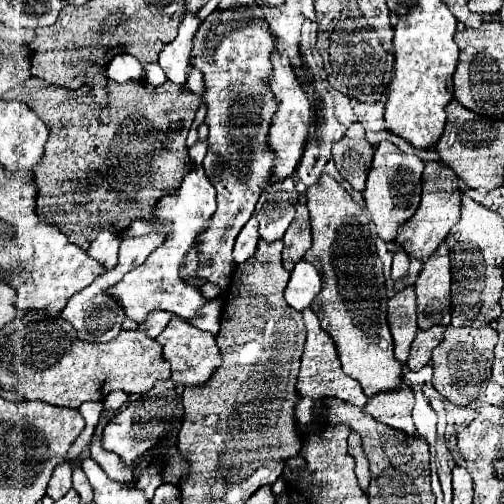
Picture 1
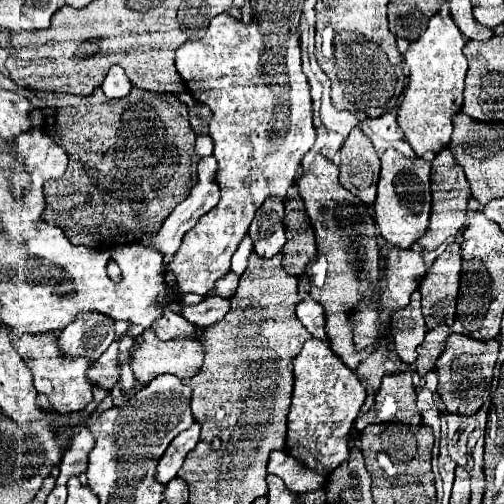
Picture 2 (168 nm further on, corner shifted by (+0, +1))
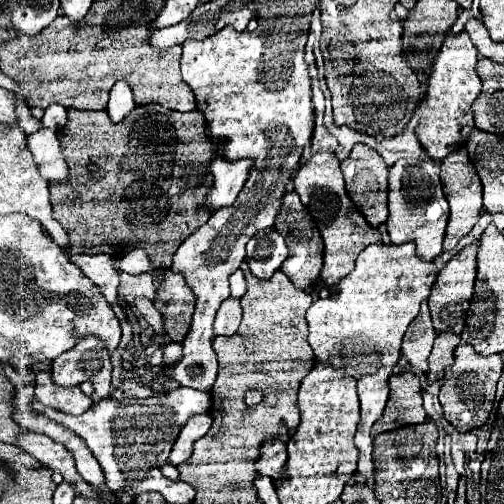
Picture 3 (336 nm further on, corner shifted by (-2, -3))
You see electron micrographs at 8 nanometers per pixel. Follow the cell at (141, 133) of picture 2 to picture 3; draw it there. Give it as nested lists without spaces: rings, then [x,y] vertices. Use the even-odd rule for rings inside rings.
[[[144,105],[136,107],[124,121],[112,123],[106,111],[68,109],[68,123],[60,127],[56,135],[70,167],[70,177],[66,183],[50,187],[50,199],[54,219],[68,233],[68,253],[108,253],[110,257],[122,257],[132,247],[144,247],[156,269],[168,269],[178,245],[210,217],[208,211],[202,211],[204,195],[212,185],[208,171],[212,147],[206,137],[204,115],[200,115],[200,111],[160,111],[160,105]]]

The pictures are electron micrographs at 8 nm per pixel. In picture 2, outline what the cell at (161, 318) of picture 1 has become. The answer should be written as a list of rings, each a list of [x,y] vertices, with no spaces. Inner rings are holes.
[[[208,295],[202,303],[192,305],[192,307],[182,307],[180,315],[194,323],[196,327],[210,327],[224,319],[224,315],[230,311],[230,299],[218,297],[218,295]]]

